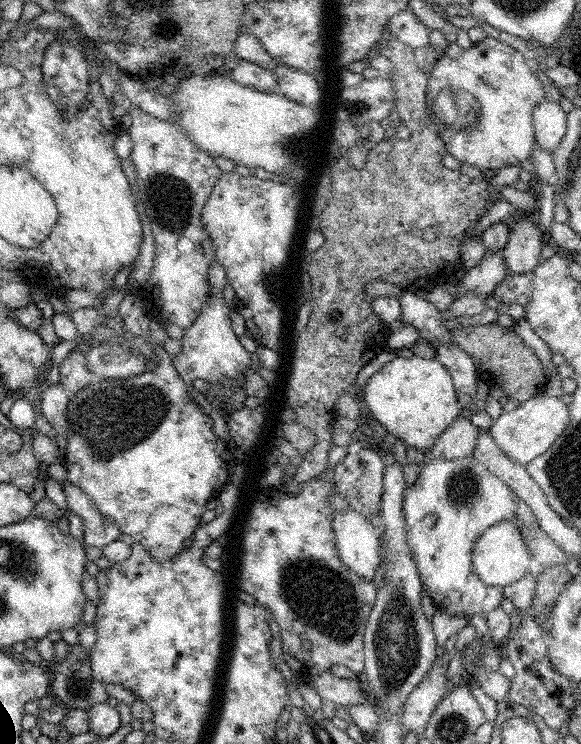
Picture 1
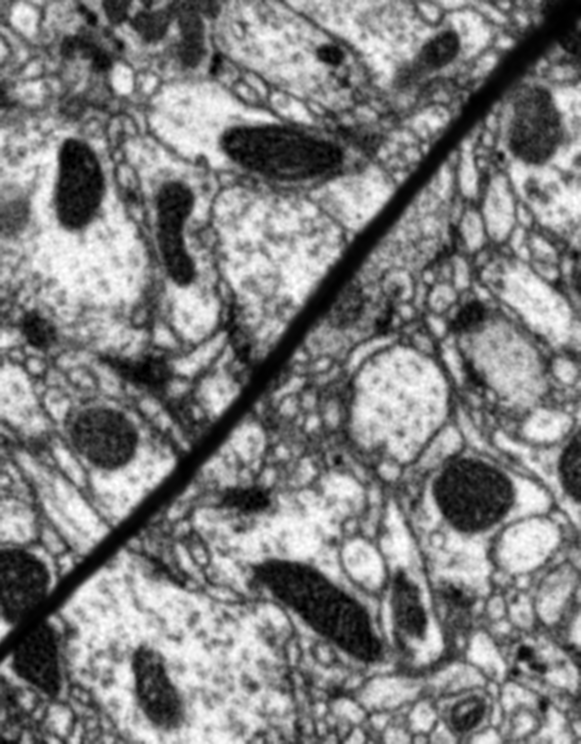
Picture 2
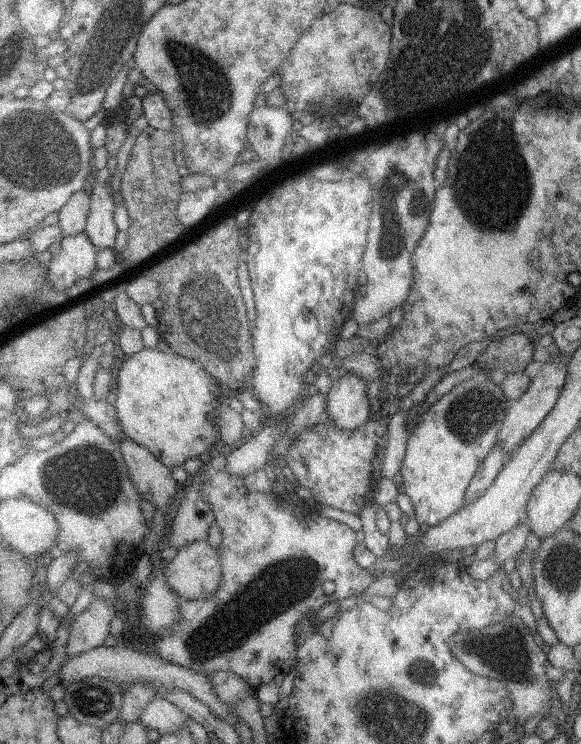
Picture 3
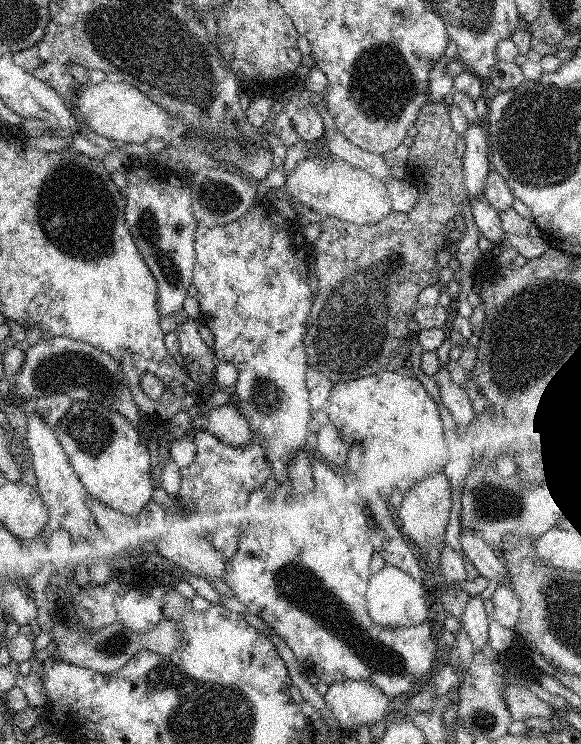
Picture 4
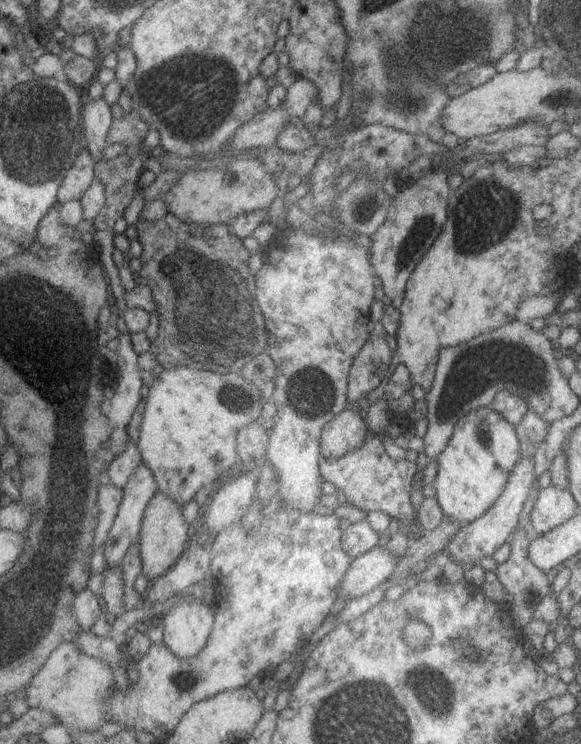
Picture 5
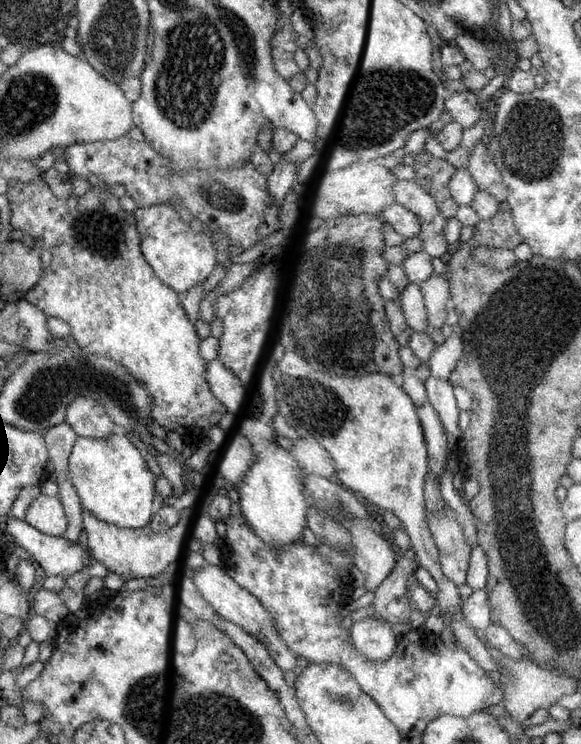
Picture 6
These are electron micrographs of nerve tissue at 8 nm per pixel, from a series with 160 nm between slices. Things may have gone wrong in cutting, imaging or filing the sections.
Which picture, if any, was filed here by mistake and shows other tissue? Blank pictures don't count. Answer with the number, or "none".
none

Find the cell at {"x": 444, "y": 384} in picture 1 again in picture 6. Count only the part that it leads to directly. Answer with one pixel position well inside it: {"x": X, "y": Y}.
{"x": 372, "y": 427}

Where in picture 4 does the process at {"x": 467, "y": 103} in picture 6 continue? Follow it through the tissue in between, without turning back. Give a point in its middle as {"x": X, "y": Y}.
{"x": 476, "y": 162}

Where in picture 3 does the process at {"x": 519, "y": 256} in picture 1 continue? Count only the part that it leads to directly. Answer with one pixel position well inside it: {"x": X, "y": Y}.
{"x": 71, "y": 217}

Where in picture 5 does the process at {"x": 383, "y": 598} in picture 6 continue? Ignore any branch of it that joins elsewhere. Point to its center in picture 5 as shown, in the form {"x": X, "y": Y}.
{"x": 162, "y": 536}

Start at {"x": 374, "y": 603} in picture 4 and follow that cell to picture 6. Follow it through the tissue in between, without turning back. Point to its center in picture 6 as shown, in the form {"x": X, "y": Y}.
{"x": 375, "y": 638}

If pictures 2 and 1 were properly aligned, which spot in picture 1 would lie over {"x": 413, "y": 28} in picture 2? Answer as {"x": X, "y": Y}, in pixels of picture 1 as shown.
{"x": 392, "y": 0}

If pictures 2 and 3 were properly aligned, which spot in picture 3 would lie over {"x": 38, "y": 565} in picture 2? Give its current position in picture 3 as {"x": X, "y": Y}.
{"x": 545, "y": 548}

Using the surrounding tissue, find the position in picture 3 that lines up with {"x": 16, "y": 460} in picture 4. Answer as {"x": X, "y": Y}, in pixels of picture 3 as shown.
{"x": 547, "y": 449}

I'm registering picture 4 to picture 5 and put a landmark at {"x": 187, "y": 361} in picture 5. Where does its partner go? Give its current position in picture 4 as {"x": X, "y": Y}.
{"x": 383, "y": 366}

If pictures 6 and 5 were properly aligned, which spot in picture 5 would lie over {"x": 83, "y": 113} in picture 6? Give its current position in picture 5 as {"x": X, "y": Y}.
{"x": 517, "y": 117}

